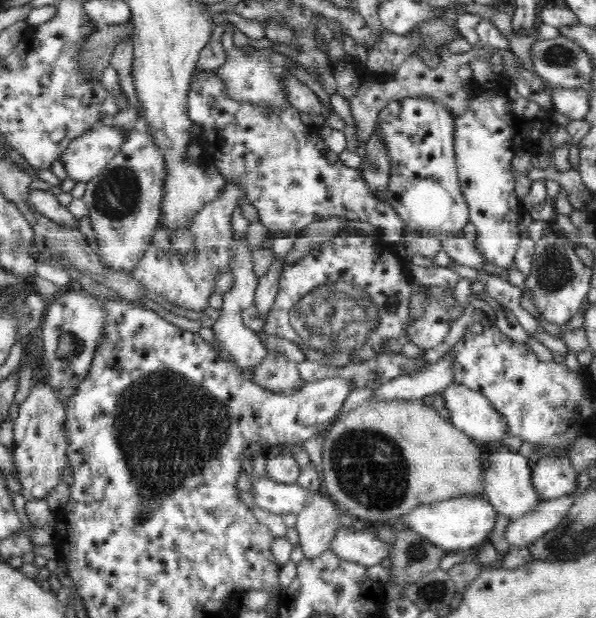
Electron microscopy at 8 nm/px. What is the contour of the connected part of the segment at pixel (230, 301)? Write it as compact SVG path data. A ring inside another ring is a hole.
M247 240L235 241L235 262L231 263L232 275L234 275L234 285L226 292L224 303L221 307L221 316L213 325L215 340L221 346L221 349L231 355L232 362L238 365L242 371L244 369L255 367L262 363L262 359L266 357L267 348L260 342L260 338L256 332L250 330L242 322L241 311L254 303L255 289L257 288L259 277L253 270L253 251L249 248Z

